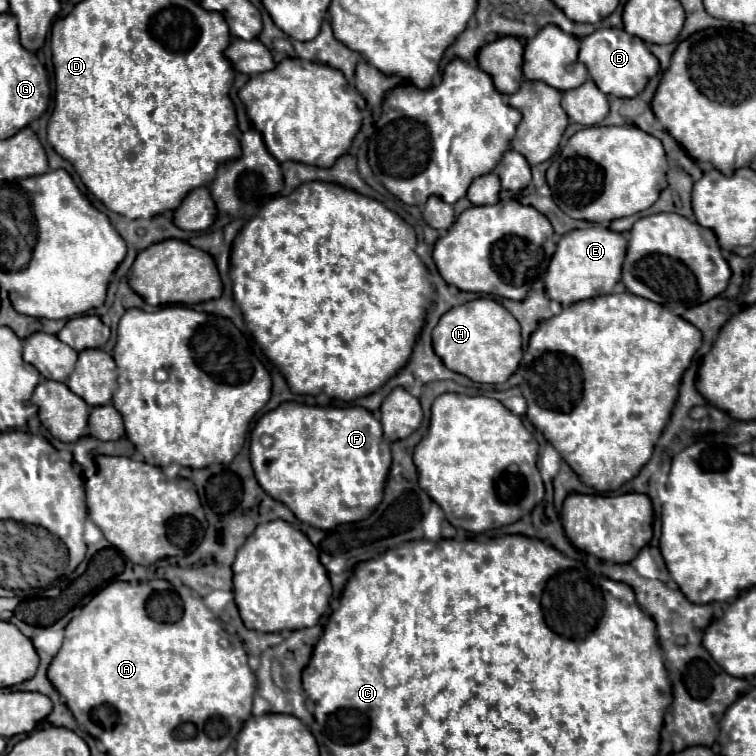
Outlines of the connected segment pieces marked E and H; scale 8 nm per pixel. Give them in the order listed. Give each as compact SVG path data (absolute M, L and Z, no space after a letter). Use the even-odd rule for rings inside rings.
M604 226L572 230L558 240L552 262L538 279L543 281L545 292L550 296L550 300L560 302L562 306L596 298L602 294L610 294L614 284L620 280L626 246L628 240L620 232L614 232Z
M476 298L448 310L432 330L432 346L446 368L480 384L506 382L522 360L520 324L492 298Z

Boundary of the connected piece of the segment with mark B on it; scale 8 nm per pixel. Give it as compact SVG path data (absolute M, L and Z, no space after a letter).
M598 28L594 34L582 38L578 60L588 68L588 74L604 94L618 98L638 96L660 68L658 58L648 50L646 42L620 28Z

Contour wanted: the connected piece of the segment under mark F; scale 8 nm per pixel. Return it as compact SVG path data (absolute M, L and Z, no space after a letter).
M284 402L264 414L250 434L250 460L260 486L278 502L284 502L298 520L320 530L368 518L384 496L386 476L392 464L390 442L382 434L380 422L360 406L308 406Z

